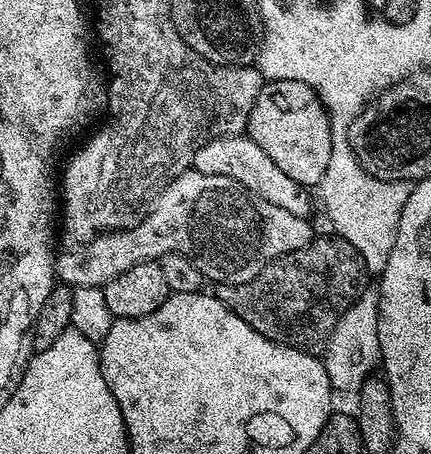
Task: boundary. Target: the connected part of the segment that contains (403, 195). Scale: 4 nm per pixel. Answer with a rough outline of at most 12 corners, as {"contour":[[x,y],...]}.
{"contour":[[362,172],[317,193],[335,229],[378,276],[412,183]]}

